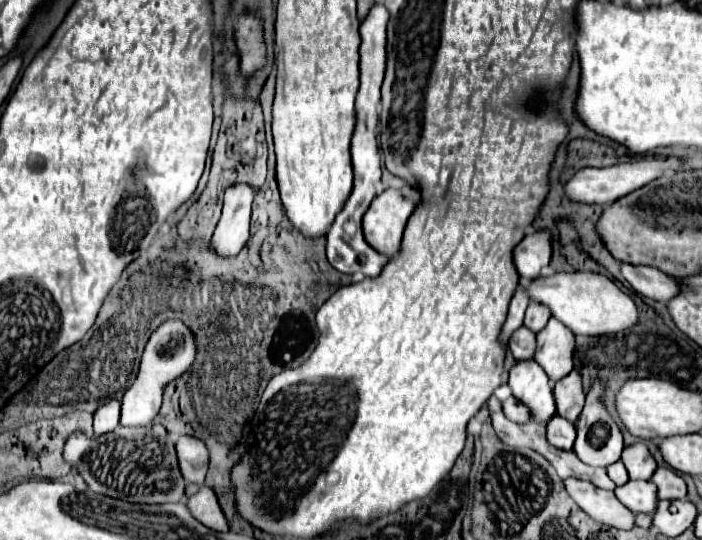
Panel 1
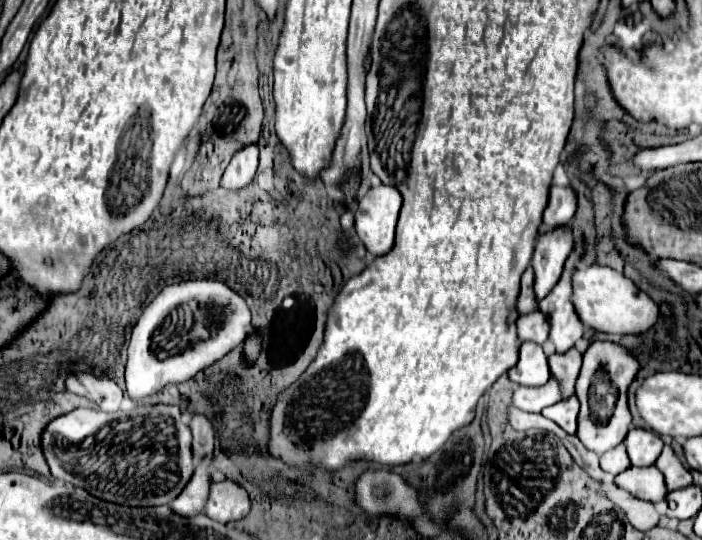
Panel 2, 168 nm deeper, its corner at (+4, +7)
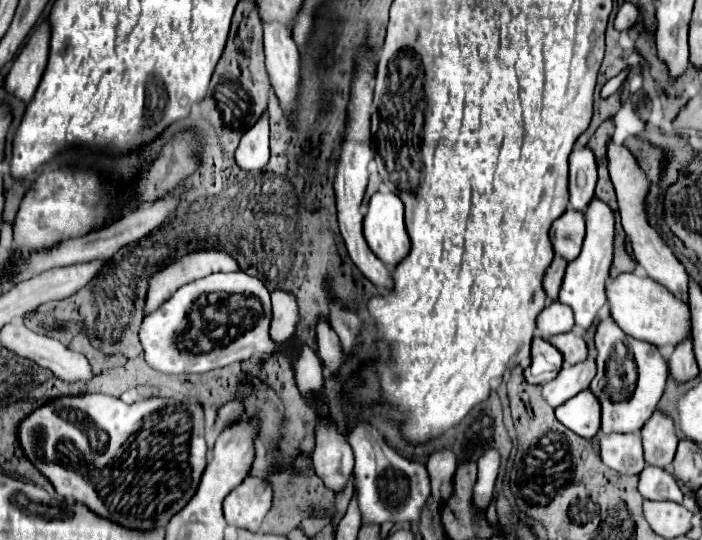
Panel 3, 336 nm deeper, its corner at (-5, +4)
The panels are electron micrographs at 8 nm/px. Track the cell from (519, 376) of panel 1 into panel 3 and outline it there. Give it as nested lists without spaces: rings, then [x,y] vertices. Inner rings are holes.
[[[534,337],[531,344],[531,365],[526,371],[526,381],[544,385],[558,375],[562,367],[562,355],[542,337]]]

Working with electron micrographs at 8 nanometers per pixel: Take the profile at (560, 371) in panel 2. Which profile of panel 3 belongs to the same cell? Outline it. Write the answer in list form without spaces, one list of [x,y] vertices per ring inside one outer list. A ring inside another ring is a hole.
[[[572,331],[550,337],[548,341],[562,353],[564,363],[568,363],[568,365],[576,365],[576,363],[582,363],[584,359],[588,359],[588,349],[586,349],[584,339]]]

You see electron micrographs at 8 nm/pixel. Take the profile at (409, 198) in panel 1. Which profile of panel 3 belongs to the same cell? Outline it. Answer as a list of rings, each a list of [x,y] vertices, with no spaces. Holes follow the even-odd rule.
[[[372,195],[364,217],[364,237],[374,255],[388,267],[396,267],[408,255],[410,239],[404,227],[404,205],[398,195]]]

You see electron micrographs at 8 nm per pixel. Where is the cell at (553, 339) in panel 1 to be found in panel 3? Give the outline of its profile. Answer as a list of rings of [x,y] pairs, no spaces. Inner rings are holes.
[[[592,199],[588,209],[584,211],[584,217],[586,217],[586,237],[584,237],[582,253],[572,263],[568,263],[560,287],[560,303],[572,307],[576,321],[572,331],[578,335],[590,329],[598,311],[606,303],[604,285],[608,279],[608,269],[612,265],[612,241],[614,241],[614,215],[606,203],[602,203],[600,199]]]

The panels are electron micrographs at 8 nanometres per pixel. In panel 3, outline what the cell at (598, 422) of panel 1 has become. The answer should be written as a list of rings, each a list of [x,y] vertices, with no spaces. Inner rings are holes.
[[[604,317],[598,325],[596,351],[598,371],[590,383],[590,391],[596,395],[602,407],[600,431],[606,435],[638,433],[662,397],[668,377],[666,359],[660,355],[658,347],[624,335],[610,317]]]

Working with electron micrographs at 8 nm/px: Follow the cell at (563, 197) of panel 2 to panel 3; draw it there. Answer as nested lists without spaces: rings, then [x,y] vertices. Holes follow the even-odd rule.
[[[586,147],[582,151],[572,151],[570,155],[570,209],[584,211],[594,199],[596,185],[596,161],[594,153]]]

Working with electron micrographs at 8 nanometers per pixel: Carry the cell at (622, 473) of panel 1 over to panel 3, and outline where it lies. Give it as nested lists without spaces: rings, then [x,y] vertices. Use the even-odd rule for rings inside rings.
[[[598,435],[600,437],[600,455],[602,461],[620,471],[624,475],[638,475],[646,463],[642,457],[642,443],[640,437],[630,435]]]

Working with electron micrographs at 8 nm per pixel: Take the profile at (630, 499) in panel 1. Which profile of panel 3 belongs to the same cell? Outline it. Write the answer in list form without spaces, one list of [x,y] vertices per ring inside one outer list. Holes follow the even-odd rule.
[[[646,467],[638,477],[640,477],[638,491],[644,499],[682,503],[684,495],[678,487],[678,481],[672,477],[672,473],[664,471],[660,467]]]

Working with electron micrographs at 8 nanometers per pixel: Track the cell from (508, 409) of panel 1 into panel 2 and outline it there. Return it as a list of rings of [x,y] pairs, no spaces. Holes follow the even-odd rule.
[[[553,376],[547,380],[547,384],[539,388],[521,386],[513,394],[513,406],[525,412],[541,412],[543,408],[557,404],[559,400],[563,400],[561,386],[559,386],[559,380]]]

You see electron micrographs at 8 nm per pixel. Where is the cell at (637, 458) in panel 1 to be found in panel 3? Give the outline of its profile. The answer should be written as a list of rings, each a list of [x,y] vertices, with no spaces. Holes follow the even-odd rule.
[[[656,411],[642,427],[640,437],[642,437],[646,463],[654,467],[662,467],[662,469],[670,467],[676,453],[676,445],[678,445],[674,421],[662,415],[660,411]]]

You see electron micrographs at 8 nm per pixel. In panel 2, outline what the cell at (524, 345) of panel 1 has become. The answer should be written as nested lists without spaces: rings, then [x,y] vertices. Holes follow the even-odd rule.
[[[535,310],[531,314],[521,314],[517,320],[519,342],[531,340],[531,342],[543,344],[549,338],[549,328],[551,328],[551,324],[547,320],[549,320],[549,316],[543,314],[541,310]]]

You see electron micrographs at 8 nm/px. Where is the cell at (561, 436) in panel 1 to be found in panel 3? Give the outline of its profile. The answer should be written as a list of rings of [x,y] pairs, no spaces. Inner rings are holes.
[[[586,389],[556,409],[556,419],[580,437],[594,437],[600,429],[600,403]]]

